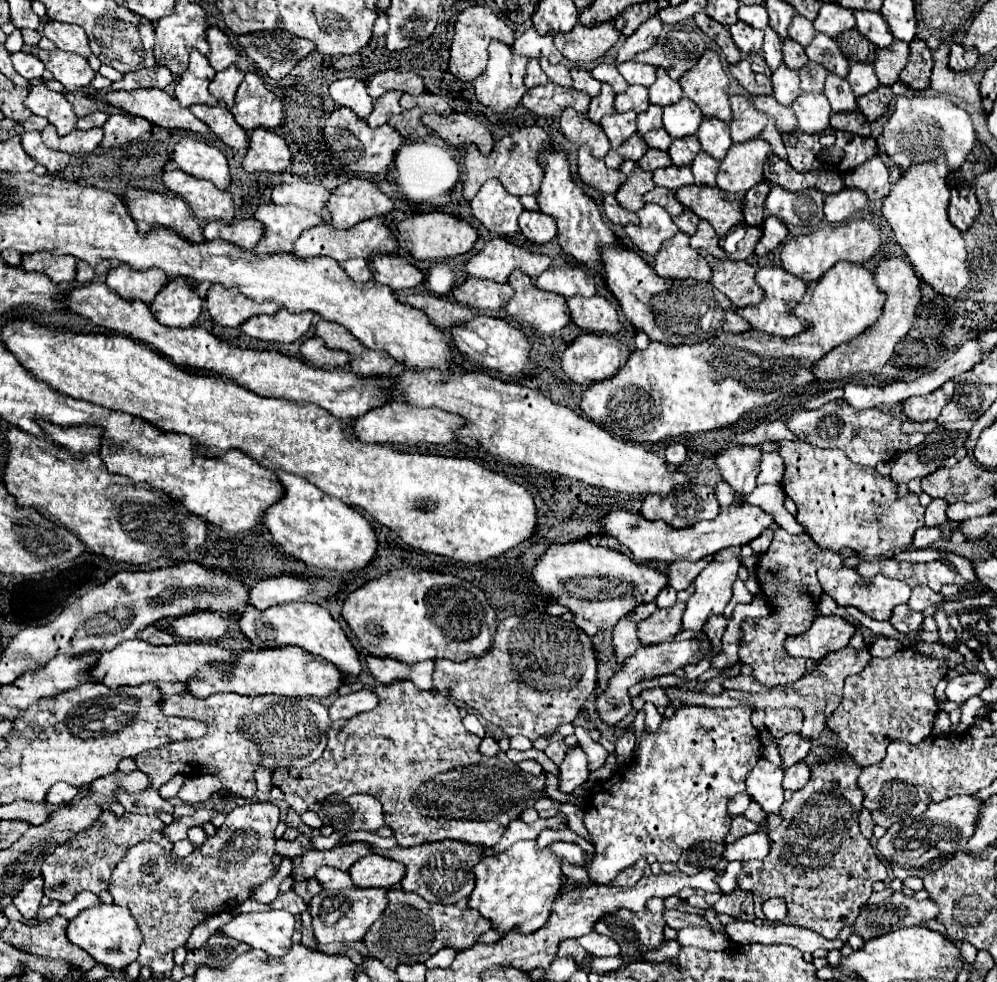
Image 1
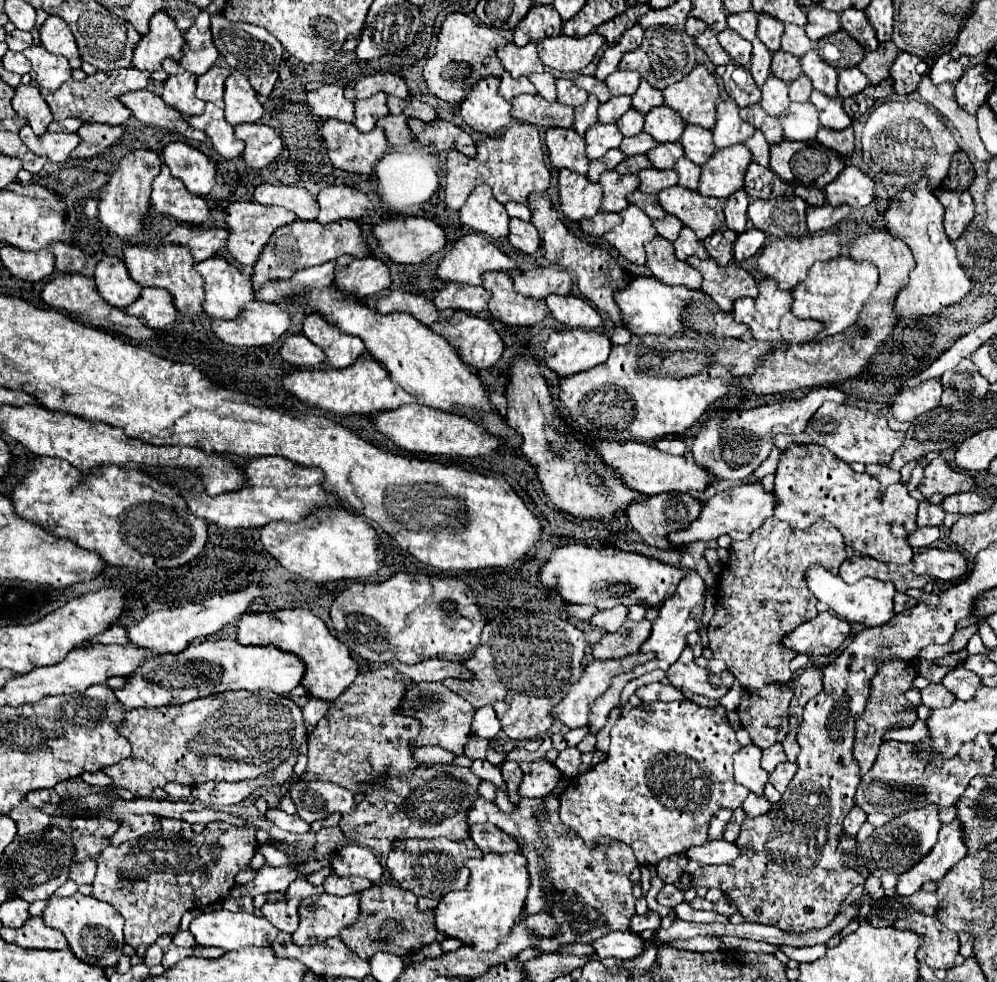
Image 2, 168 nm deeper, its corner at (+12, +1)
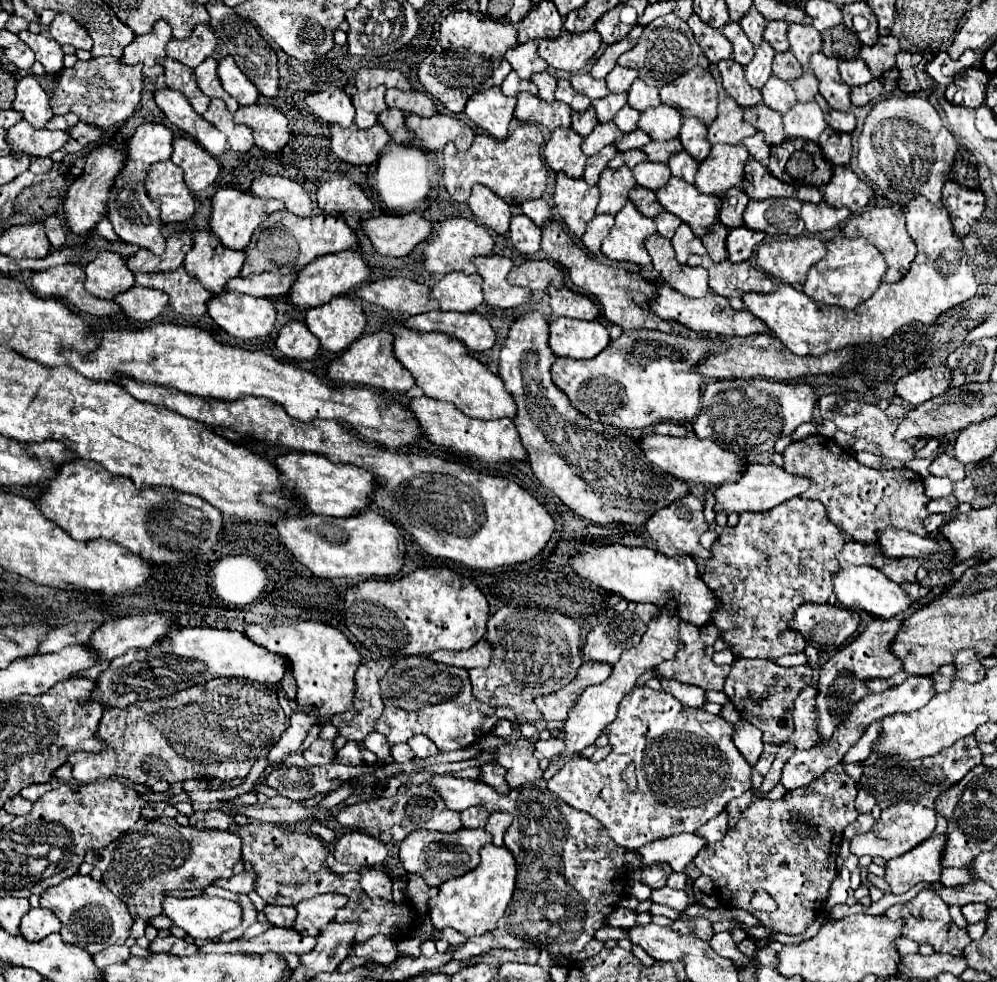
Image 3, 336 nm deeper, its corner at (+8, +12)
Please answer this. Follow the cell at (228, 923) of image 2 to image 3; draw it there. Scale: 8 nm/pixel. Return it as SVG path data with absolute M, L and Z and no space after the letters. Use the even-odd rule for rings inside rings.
M196 894L190 898L166 896L162 902L162 916L170 918L174 928L184 930L194 940L214 940L222 932L232 930L240 924L242 910L240 910L240 904L236 904L232 900L224 900L218 896L208 896L208 894Z

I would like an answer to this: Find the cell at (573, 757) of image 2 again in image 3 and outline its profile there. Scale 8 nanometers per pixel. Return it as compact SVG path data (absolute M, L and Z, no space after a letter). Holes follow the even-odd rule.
M550 738L550 740L536 740L534 742L534 756L538 758L538 760L542 760L542 758L554 758L558 752L560 752L560 748L564 748L564 742L562 740L558 740L558 738Z

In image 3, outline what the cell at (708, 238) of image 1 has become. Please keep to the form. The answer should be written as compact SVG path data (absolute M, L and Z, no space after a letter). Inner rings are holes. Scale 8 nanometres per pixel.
M680 224L680 228L676 230L676 234L672 238L672 246L674 246L674 252L676 252L676 260L680 264L686 264L686 260L688 260L690 254L706 256L704 244L700 242L700 238L696 238L692 234L692 230L686 224Z

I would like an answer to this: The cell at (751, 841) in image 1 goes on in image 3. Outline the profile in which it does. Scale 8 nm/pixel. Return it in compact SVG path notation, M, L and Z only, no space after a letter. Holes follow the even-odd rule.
M676 834L676 836L666 836L666 838L660 838L660 840L648 842L648 844L640 846L640 848L636 848L636 850L630 850L630 852L634 852L634 854L640 858L640 864L642 864L642 866L652 866L652 864L656 864L656 862L666 862L666 864L672 866L674 872L684 872L686 864L688 864L690 860L694 860L694 856L696 856L704 846L706 846L706 842L704 842L700 836L696 836L696 834L692 834L692 836Z

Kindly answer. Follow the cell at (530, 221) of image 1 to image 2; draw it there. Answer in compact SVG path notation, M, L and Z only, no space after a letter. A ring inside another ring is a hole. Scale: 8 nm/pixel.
M510 219L510 233L508 233L510 243L524 251L524 253L536 253L540 247L540 237L536 227L530 221L522 219Z

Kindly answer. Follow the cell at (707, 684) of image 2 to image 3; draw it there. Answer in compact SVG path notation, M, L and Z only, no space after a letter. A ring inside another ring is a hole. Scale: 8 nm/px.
M680 622L679 636L682 648L672 660L662 662L654 668L658 672L658 678L694 684L704 690L722 690L730 666L714 664L714 660L706 654L706 646L700 640L698 627L688 622Z

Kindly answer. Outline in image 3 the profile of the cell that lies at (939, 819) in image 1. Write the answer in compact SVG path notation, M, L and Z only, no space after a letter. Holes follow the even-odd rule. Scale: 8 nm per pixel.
M898 802L882 810L880 820L874 824L874 828L866 834L854 836L850 852L854 856L882 856L884 860L902 856L904 852L916 848L916 844L924 842L928 836L932 836L936 828L936 812L922 806L922 804L910 804L910 802Z

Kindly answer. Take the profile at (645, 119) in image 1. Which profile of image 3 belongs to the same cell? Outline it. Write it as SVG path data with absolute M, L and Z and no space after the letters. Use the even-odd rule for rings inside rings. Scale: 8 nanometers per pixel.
M628 104L614 116L614 124L626 134L626 132L632 132L636 128L636 120L638 120L638 112L634 108L630 108Z

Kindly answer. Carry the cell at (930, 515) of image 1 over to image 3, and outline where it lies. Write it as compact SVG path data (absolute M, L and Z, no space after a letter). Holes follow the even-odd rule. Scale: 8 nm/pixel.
M946 496L946 498L938 498L938 500L930 500L928 502L928 512L952 512L960 502L956 500L956 496Z

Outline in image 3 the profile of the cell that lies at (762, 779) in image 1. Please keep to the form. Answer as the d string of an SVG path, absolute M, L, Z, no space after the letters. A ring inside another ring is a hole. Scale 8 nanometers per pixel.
M738 720L734 724L734 734L732 740L736 748L740 748L742 756L748 760L748 764L756 764L756 760L762 754L762 736L756 726L752 726L748 720Z

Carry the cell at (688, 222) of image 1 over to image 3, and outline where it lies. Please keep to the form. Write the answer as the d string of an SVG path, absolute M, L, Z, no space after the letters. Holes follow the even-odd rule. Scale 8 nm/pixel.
M662 212L660 216L654 218L654 222L656 222L656 228L658 228L658 234L664 236L664 238L672 238L674 232L676 232L676 228L682 224L680 218L672 216L670 212Z

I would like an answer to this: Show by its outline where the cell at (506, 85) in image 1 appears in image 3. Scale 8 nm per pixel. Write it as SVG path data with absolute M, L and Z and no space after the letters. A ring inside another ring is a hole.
M496 86L488 92L472 94L464 112L478 128L486 130L498 140L504 140L508 136L508 124L514 118L514 106L516 98L504 96L502 90Z

